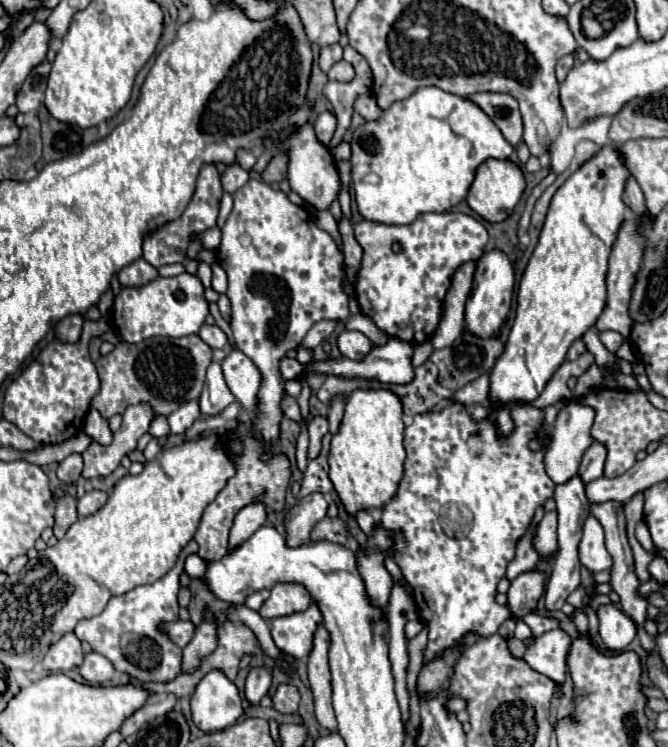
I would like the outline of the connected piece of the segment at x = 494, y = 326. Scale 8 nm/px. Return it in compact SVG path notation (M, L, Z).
M494 249L486 251L478 261L476 261L476 271L474 271L474 285L466 301L466 329L478 337L492 337L498 333L500 325L504 323L510 305L512 305L512 295L514 295L514 269L506 253Z

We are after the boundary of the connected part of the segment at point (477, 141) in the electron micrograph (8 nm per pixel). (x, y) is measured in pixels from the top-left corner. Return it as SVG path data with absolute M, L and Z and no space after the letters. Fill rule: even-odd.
M422 87L414 95L394 103L376 121L368 121L354 131L352 137L352 183L356 191L358 213L366 221L384 225L408 225L420 213L446 213L458 205L474 179L478 165L490 157L508 159L514 147L504 139L500 129L490 117L472 101L444 93L436 87ZM368 175L376 175L378 181L368 181Z

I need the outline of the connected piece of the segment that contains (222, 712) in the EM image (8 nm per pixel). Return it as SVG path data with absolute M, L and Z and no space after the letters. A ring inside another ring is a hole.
M220 669L206 673L190 699L192 721L204 731L222 731L244 713L238 687Z

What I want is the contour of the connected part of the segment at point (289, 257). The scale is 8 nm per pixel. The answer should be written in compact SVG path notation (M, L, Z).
M252 177L244 187L234 193L234 209L222 227L222 243L218 247L218 263L228 275L228 299L232 305L232 333L236 347L252 359L262 375L262 385L258 391L256 413L252 419L250 435L264 445L260 455L262 461L270 461L274 447L280 439L280 421L282 421L282 393L284 379L280 375L280 361L290 349L298 349L304 341L308 329L320 319L340 319L350 317L348 295L342 291L344 277L344 257L338 251L332 237L322 231L314 217L300 205L294 205L286 193L274 191L268 183L262 183L258 177Z

